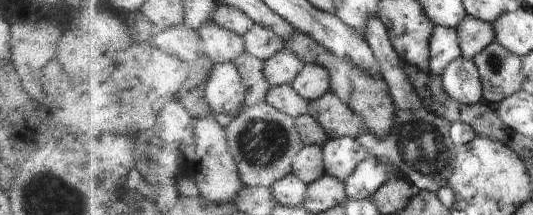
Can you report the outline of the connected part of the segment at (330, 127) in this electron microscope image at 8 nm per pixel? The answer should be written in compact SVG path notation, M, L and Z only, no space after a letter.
M334 91L312 100L309 113L327 129L330 139L358 138L371 131L367 119Z

